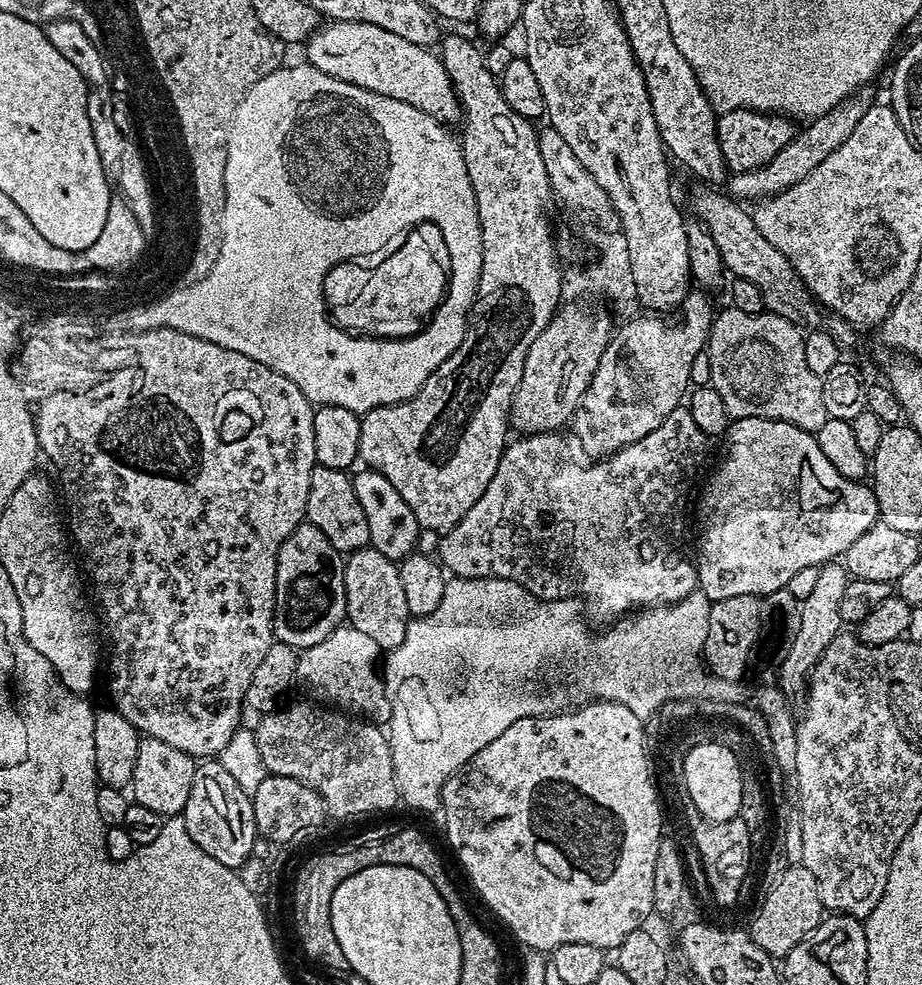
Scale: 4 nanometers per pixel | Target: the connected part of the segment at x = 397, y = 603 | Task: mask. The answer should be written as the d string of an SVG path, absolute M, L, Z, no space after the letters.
M371 546L347 553L344 560L344 581L346 582L346 617L351 627L362 630L369 638L378 642L381 650L402 646L410 623L406 597L399 567L386 554L378 554Z

